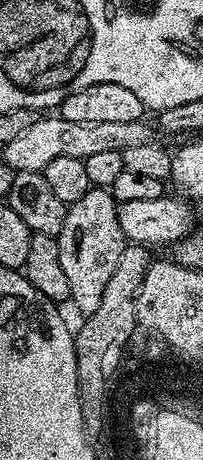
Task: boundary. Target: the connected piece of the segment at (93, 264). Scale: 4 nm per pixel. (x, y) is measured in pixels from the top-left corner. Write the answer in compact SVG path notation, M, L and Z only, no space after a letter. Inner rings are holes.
M91 187L80 201L69 204L64 217L64 229L56 236L60 249L60 265L68 277L69 302L85 317L96 313L100 297L120 262L120 253L128 246L124 229L120 229L119 202L105 187Z

